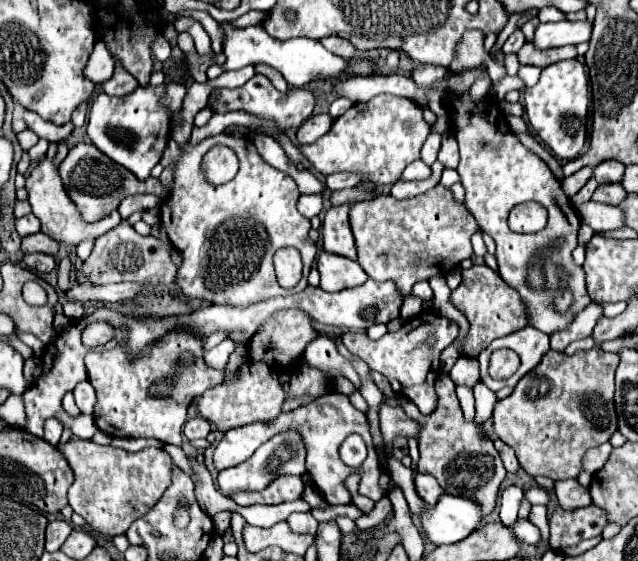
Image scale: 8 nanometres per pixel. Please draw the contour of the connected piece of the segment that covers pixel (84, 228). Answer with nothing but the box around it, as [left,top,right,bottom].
[25,143,121,245]

